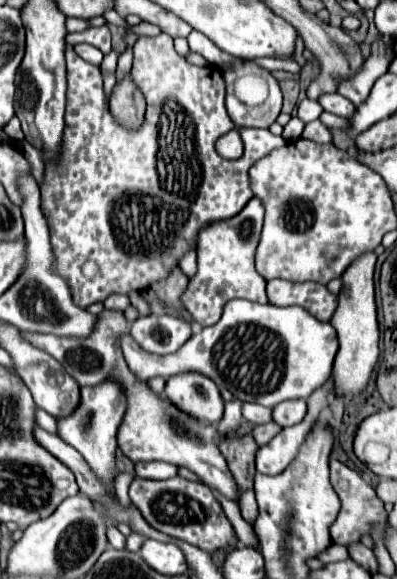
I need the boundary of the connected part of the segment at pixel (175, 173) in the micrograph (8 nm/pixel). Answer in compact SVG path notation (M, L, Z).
M159 34L155 38L149 36L139 36L135 46L133 46L133 68L131 68L131 80L135 82L135 86L143 92L145 100L147 100L147 114L145 114L145 122L137 132L127 132L125 128L121 128L113 116L109 114L109 110L105 110L105 92L103 92L103 82L101 82L101 74L97 72L97 66L87 64L85 60L81 60L71 48L65 52L67 56L67 114L65 114L65 132L63 132L63 140L61 140L61 160L57 160L57 164L45 164L45 174L43 174L43 216L49 224L49 238L51 238L51 248L53 248L53 270L57 274L61 274L61 278L67 280L69 290L73 292L73 302L81 304L81 308L87 308L93 302L103 302L109 294L127 294L129 290L145 290L149 288L151 282L161 280L169 274L171 268L175 268L179 264L179 258L187 252L187 248L195 248L197 244L197 232L199 228L203 228L209 222L215 220L227 220L231 216L235 216L251 198L253 192L249 188L249 168L263 156L267 156L271 150L281 148L285 144L282 136L275 136L269 130L259 130L259 128L239 128L239 134L243 138L245 144L245 152L239 160L223 160L217 150L215 150L215 142L219 136L223 136L225 132L233 130L235 124L231 122L231 118L227 118L225 112L225 82L221 76L221 70L217 66L193 66L189 64L183 56L179 56L173 48L173 38L169 34Z

